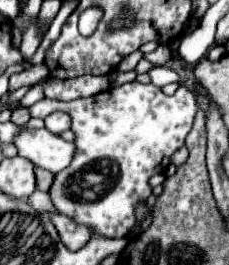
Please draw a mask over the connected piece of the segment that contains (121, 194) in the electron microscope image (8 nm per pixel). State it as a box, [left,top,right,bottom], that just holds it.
[38,81,198,239]

